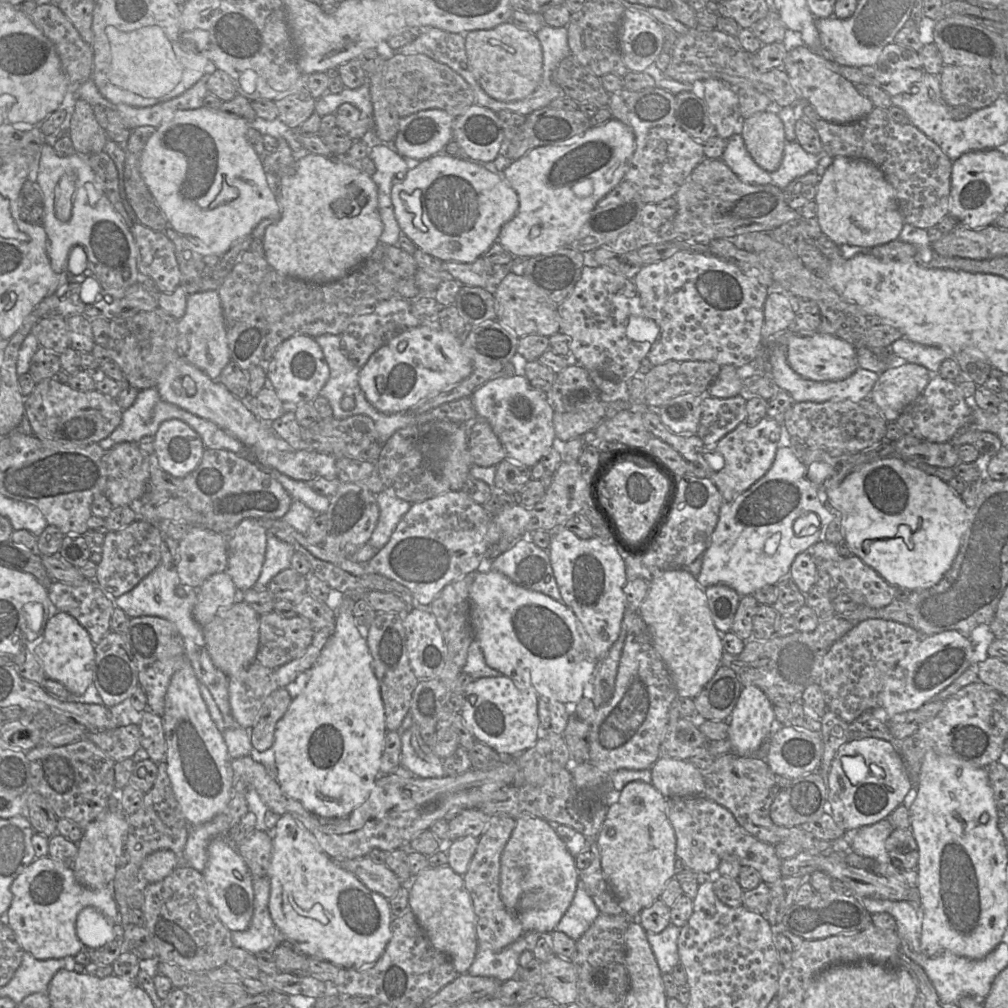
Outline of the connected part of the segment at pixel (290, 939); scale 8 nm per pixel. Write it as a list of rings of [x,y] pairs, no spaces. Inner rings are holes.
[[[281,815],[275,828],[271,863],[269,912],[283,944],[344,969],[360,970],[375,963],[392,936],[389,900],[368,889],[355,875],[343,870],[320,848],[317,840],[290,815]]]

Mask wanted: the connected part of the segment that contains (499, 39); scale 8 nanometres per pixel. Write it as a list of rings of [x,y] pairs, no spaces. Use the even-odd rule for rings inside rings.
[[[510,22],[491,29],[466,33],[465,49],[475,79],[490,97],[498,101],[517,101],[530,95],[542,77],[543,54],[535,34]]]

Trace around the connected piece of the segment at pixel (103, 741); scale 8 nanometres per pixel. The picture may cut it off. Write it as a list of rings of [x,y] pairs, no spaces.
[[[136,724],[118,726],[101,732],[87,732],[85,738],[97,745],[115,762],[132,758],[141,747],[141,731]]]

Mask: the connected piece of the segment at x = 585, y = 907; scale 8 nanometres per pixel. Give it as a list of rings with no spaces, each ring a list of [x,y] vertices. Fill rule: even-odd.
[[[578,880],[573,901],[555,931],[562,932],[577,941],[590,928],[599,914],[600,911],[587,894],[583,882]]]

